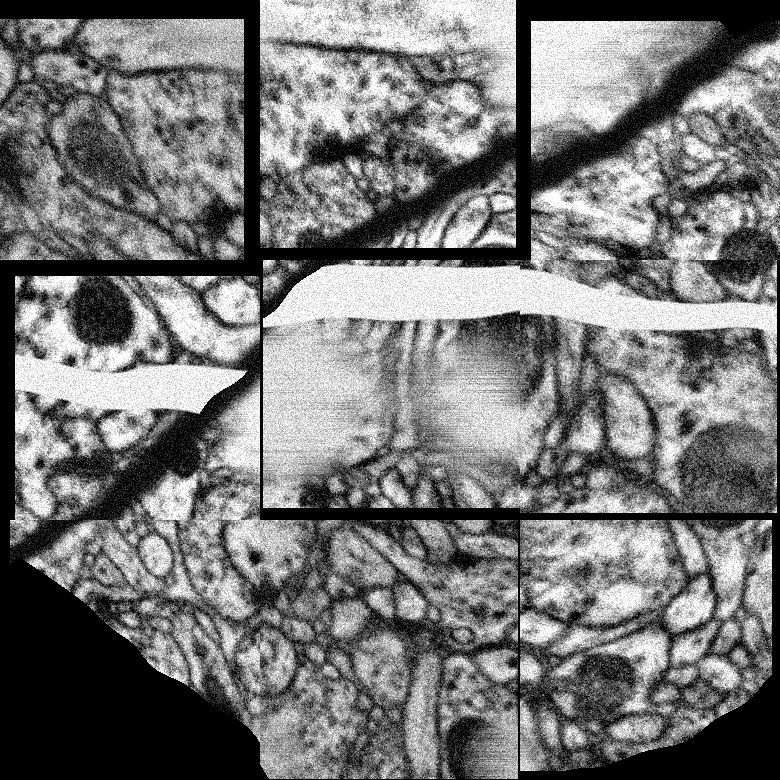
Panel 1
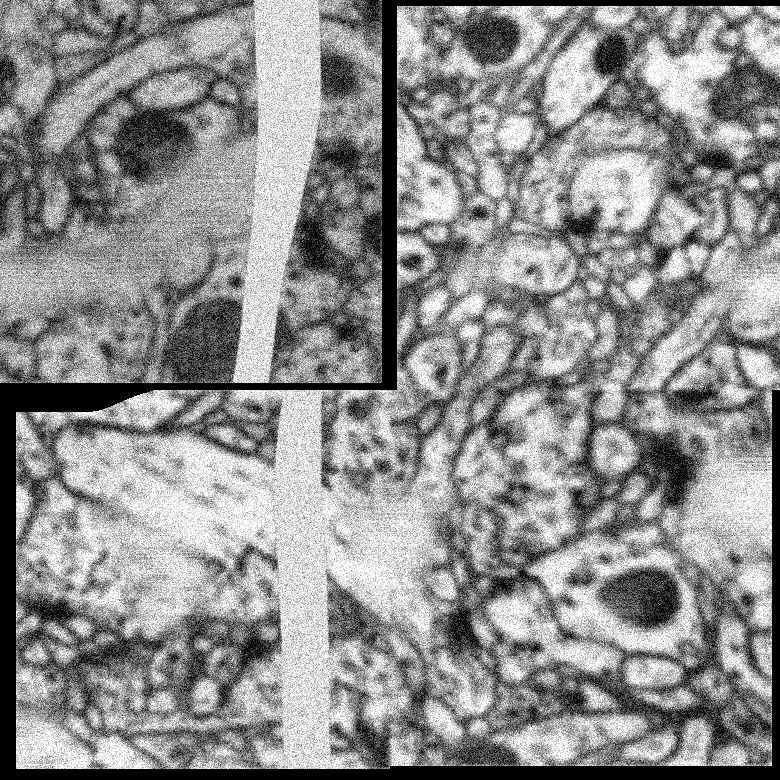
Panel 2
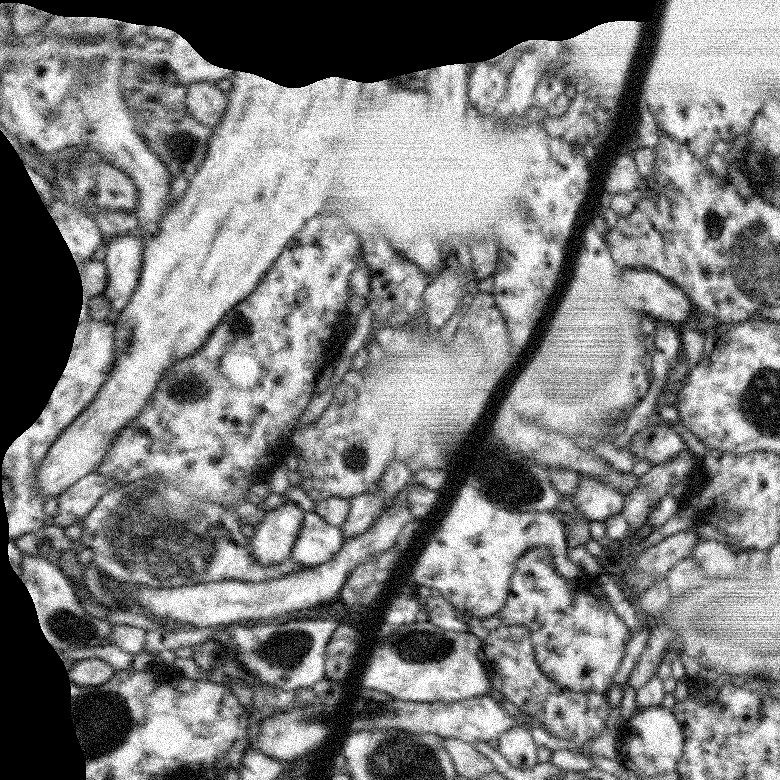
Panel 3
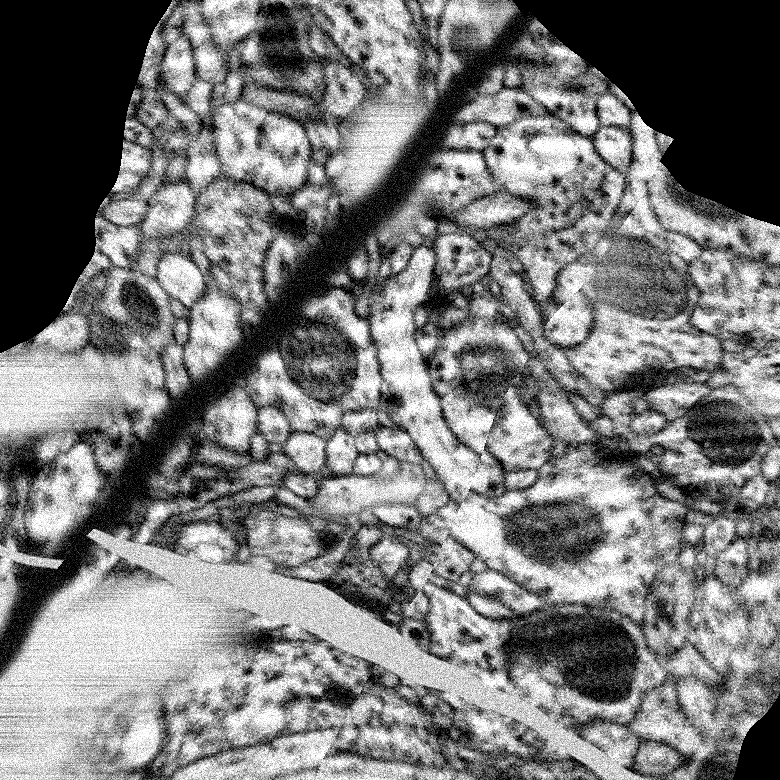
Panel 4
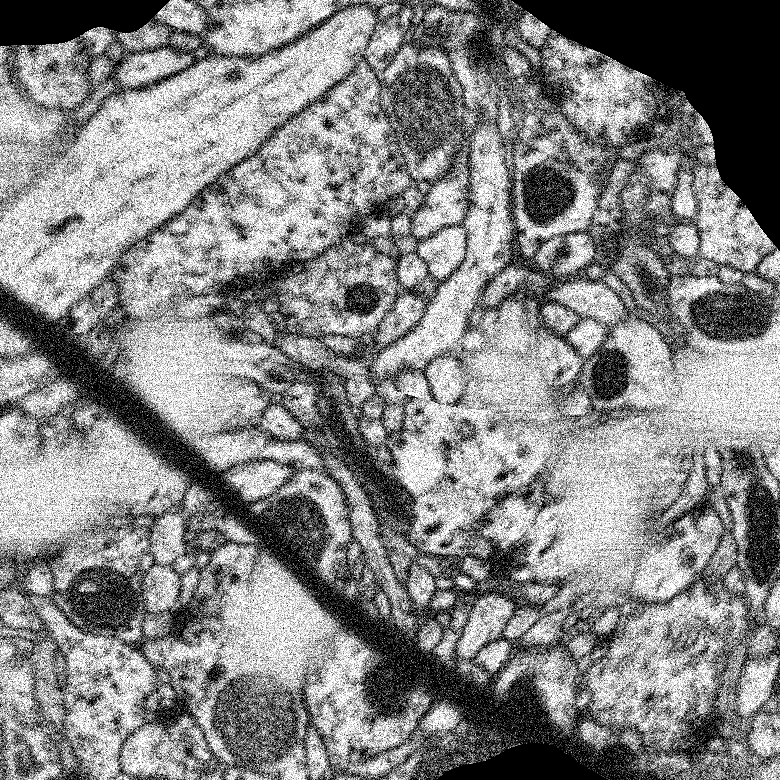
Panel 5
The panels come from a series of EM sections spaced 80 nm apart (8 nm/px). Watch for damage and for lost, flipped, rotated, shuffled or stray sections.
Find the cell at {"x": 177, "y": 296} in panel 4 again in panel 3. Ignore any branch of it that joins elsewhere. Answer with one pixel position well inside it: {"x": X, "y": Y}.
{"x": 517, "y": 747}

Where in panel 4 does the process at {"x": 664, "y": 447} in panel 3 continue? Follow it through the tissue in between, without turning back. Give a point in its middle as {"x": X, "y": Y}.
{"x": 584, "y": 526}

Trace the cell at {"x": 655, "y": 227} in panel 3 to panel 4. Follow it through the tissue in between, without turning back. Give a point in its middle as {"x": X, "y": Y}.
{"x": 636, "y": 281}

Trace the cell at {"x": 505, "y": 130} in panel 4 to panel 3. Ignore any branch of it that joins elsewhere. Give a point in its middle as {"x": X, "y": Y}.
{"x": 766, "y": 387}

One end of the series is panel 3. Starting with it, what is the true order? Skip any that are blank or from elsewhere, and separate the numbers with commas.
3, 5, 1, 2, 4

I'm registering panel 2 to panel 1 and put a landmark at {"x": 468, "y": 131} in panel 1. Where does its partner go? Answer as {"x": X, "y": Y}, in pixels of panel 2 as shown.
{"x": 364, "y": 701}

